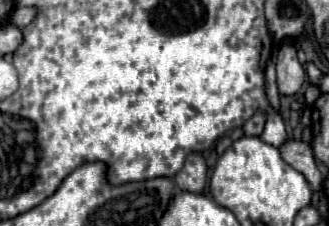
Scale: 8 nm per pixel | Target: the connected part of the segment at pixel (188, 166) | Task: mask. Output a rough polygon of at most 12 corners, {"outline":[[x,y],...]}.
{"outline":[[199,152],[185,158],[177,172],[179,190],[203,192],[207,164]]}

